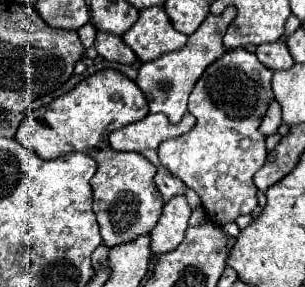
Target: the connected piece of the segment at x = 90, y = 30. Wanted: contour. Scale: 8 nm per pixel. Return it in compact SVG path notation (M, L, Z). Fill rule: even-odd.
M87 22L87 24L85 24L85 26L81 26L77 32L79 32L79 38L81 38L83 46L85 46L85 48L91 48L91 46L93 46L93 42L95 42L95 36L97 36L95 26L93 26L91 22Z

